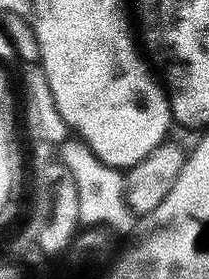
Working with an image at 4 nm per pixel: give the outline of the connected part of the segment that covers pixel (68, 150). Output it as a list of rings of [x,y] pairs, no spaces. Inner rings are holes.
[[[70,137],[60,146],[57,158],[73,175],[80,206],[78,216],[80,225],[87,228],[102,225],[120,235],[121,233],[130,235],[136,227],[137,215],[128,208],[124,196],[126,175],[118,167],[105,164],[81,138]]]

